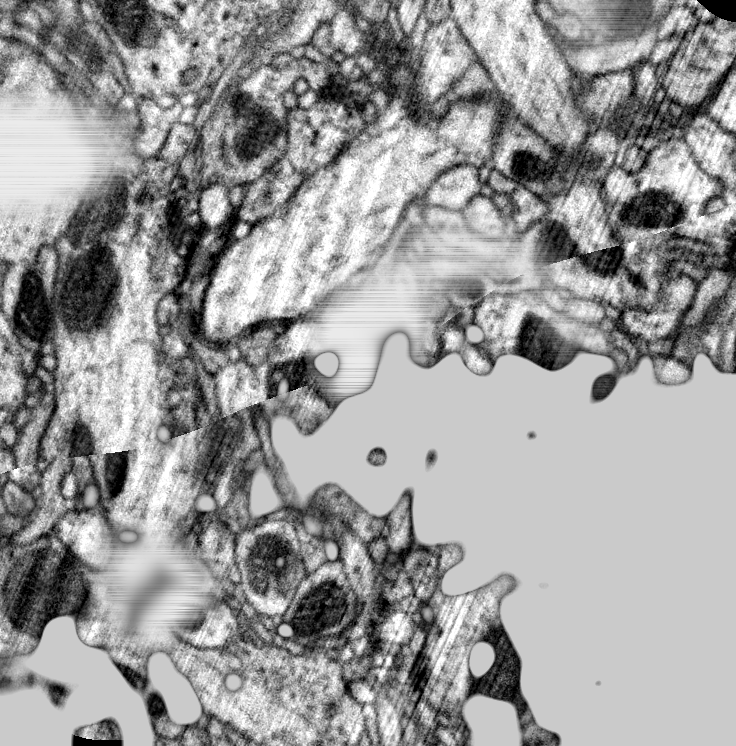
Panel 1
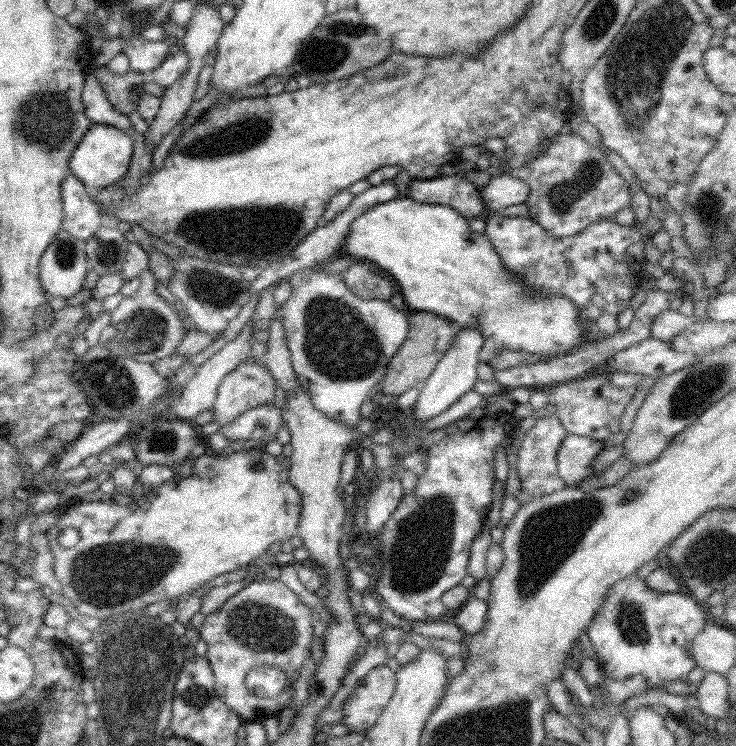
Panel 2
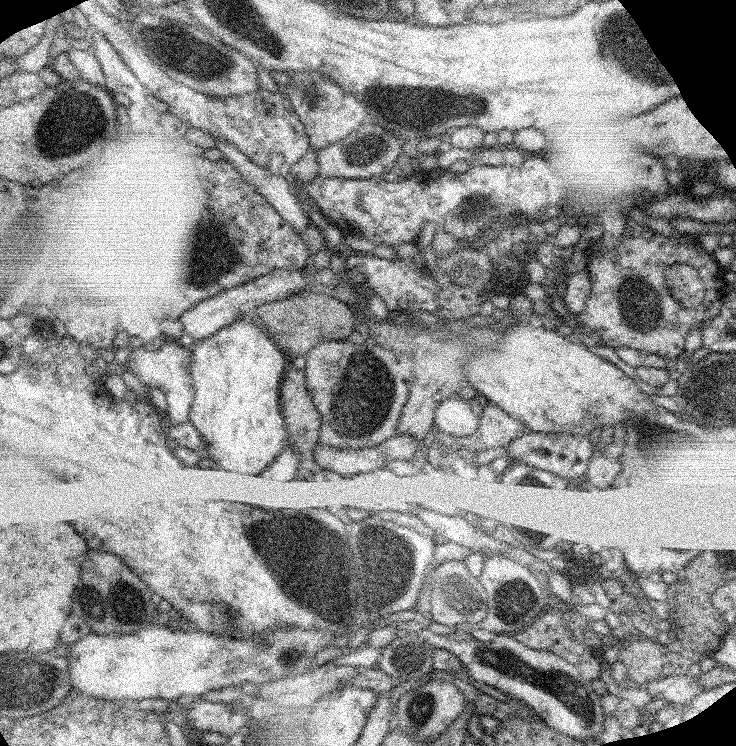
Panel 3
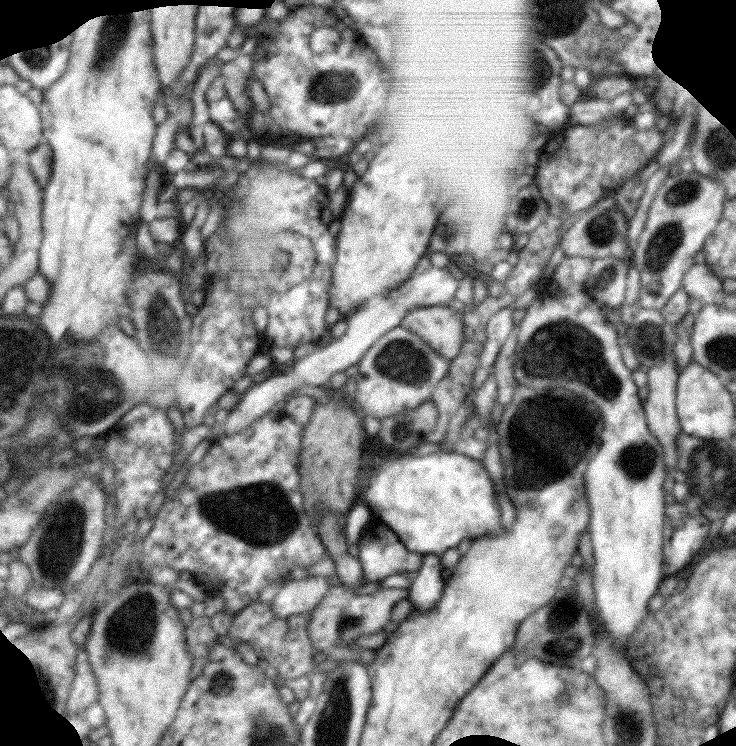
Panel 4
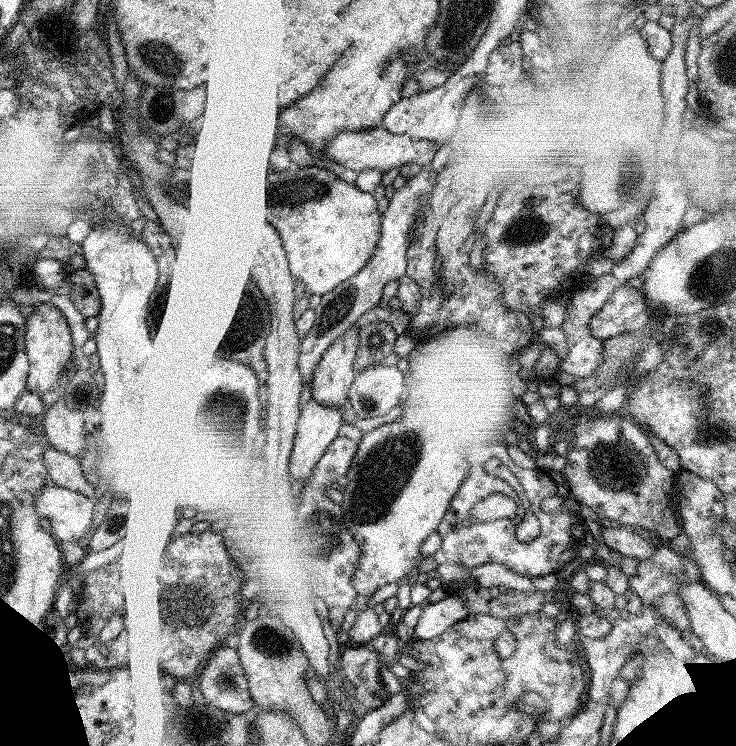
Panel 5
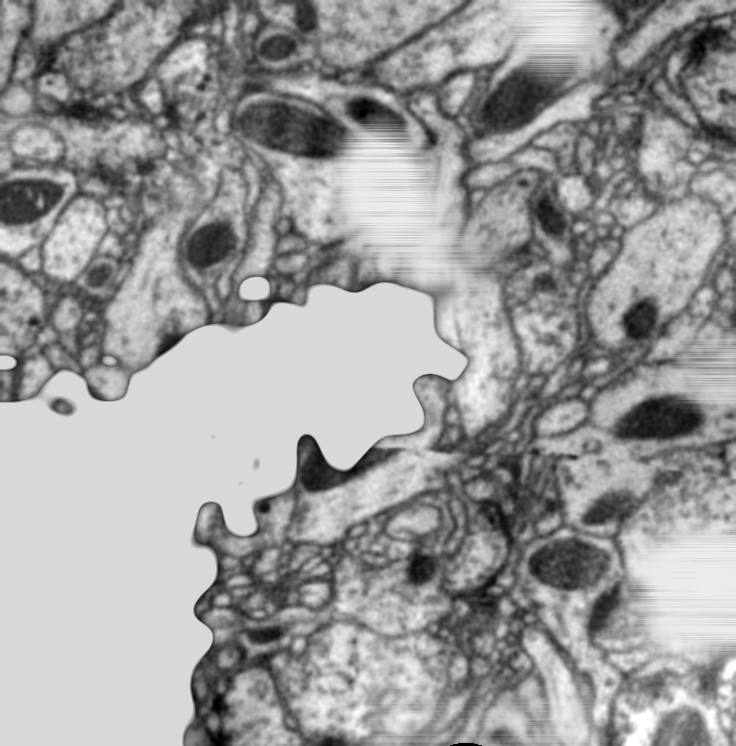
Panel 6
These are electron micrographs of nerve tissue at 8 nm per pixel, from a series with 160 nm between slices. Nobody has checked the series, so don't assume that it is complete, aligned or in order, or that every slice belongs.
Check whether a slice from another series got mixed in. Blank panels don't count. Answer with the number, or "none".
none

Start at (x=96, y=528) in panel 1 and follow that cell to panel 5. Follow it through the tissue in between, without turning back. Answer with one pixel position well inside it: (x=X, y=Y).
(x=49, y=338)

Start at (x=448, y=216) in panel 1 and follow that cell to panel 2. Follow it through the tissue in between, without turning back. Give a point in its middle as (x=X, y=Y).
(x=538, y=453)

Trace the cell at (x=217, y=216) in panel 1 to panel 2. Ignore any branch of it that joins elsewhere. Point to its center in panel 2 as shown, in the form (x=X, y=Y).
(x=503, y=191)

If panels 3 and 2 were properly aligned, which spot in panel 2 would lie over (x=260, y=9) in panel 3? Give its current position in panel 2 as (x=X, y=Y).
(x=715, y=465)

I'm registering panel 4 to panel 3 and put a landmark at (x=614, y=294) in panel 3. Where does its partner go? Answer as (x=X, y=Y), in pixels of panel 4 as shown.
(x=329, y=111)

